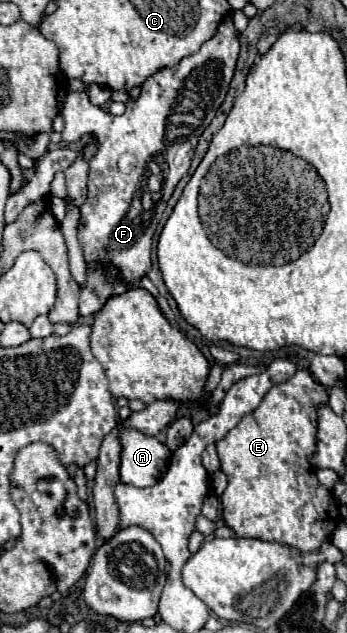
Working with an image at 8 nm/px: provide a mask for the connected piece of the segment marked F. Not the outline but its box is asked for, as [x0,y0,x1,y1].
[61,20,239,286]

